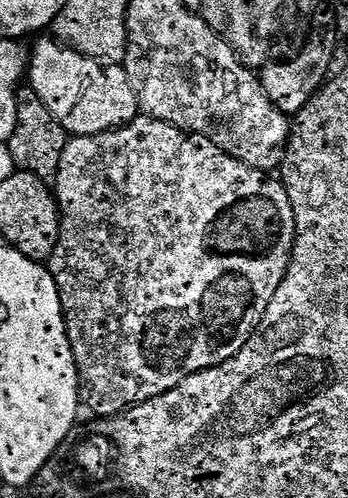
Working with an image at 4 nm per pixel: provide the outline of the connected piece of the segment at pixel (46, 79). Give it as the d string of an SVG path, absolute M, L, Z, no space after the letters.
M52 37L42 40L36 48L31 48L26 83L42 101L42 105L46 105L46 109L50 109L52 116L64 126L64 130L73 136L97 135L103 131L114 131L117 127L131 123L138 115L136 94L131 81L128 80L128 74L119 62L109 62L105 65L95 58L85 58L78 51Z

